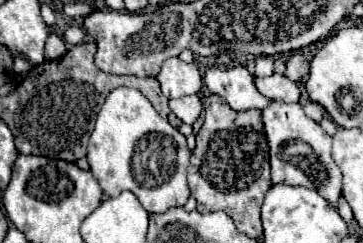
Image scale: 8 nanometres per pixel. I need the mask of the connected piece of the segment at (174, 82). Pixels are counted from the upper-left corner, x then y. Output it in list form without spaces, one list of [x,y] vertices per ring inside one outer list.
[[[178,57],[166,59],[162,63],[162,69],[156,75],[156,79],[158,79],[160,87],[162,87],[162,93],[168,99],[198,93],[200,87],[202,87],[202,77],[200,77],[198,67],[194,63],[188,65],[184,61],[180,61]]]

